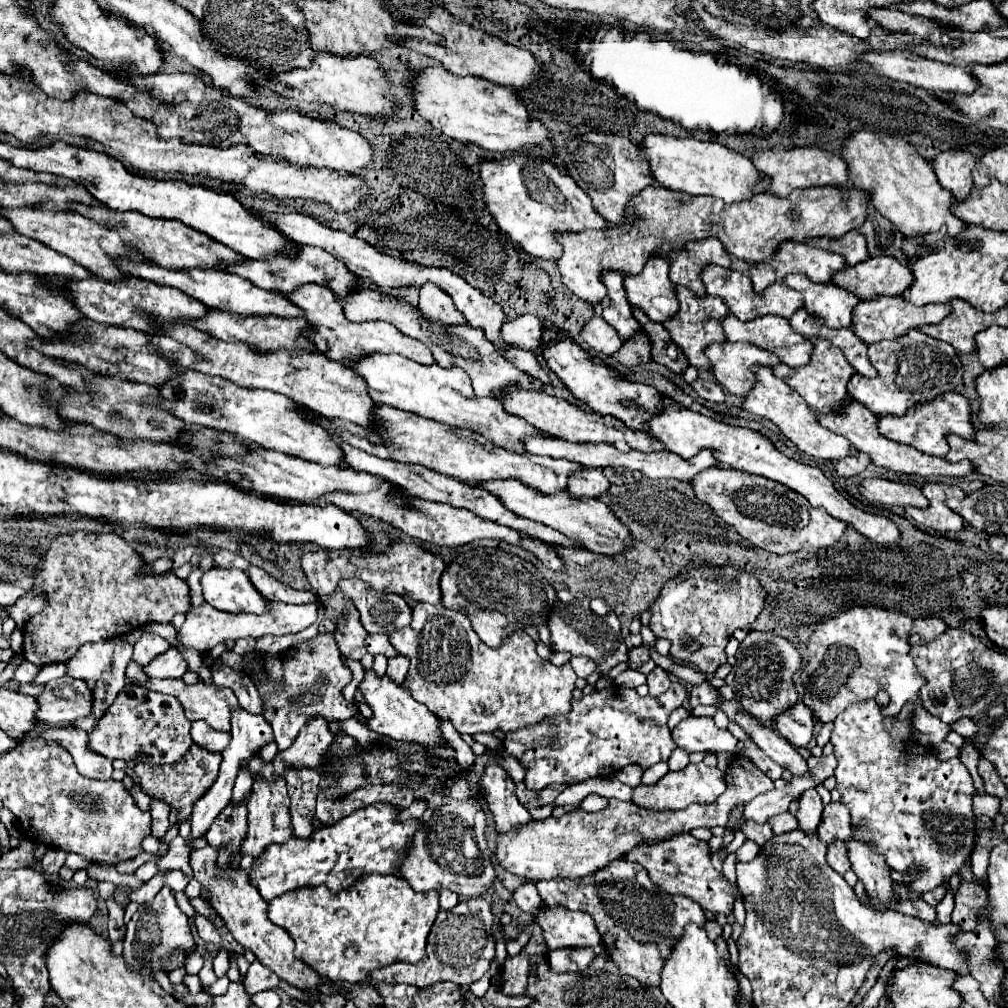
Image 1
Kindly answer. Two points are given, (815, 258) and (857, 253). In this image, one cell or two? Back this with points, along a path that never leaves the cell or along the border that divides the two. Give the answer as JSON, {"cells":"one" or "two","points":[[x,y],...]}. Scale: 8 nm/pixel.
{"cells":"two","points":[[806,242],[814,247],[842,255],[849,266]]}

